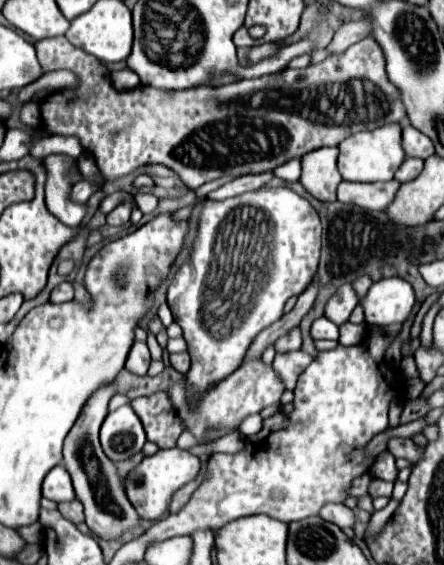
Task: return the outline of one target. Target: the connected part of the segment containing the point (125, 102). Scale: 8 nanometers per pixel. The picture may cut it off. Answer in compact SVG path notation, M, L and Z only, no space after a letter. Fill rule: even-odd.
M56 36L56 38L46 38L46 40L40 40L36 42L36 52L38 52L38 62L42 66L44 72L50 72L50 70L60 70L60 68L68 68L72 72L76 72L76 76L80 78L80 86L74 88L74 90L60 90L60 92L54 92L52 96L46 98L46 102L42 102L40 106L40 114L42 114L42 126L50 132L50 134L62 134L62 136L78 136L82 146L94 156L96 160L96 166L100 168L100 172L112 180L112 178L120 178L124 174L130 174L132 170L136 170L138 166L144 166L144 164L164 164L168 168L172 168L180 180L196 190L198 186L202 186L204 182L210 182L210 180L216 180L216 178L222 178L222 176L246 176L246 174L262 174L262 172L272 172L274 168L286 164L288 160L292 158L302 158L304 154L312 152L312 150L318 150L322 146L338 146L344 138L360 132L360 130L374 130L378 126L384 126L384 124L390 124L390 122L402 122L406 118L406 108L404 108L404 102L400 98L400 90L388 80L386 76L386 60L384 60L384 52L380 48L380 44L374 40L374 38L364 38L360 40L358 44L352 44L348 48L348 52L342 52L342 54L336 54L336 56L328 56L322 64L310 64L306 68L300 68L300 70L294 70L294 68L286 68L284 72L278 72L278 74L270 74L270 76L262 76L262 78L256 78L256 80L236 80L232 84L224 84L224 86L218 86L218 88L212 88L212 86L196 86L196 88L190 88L190 90L184 90L184 92L176 92L176 94L166 94L164 90L158 90L158 88L148 88L148 86L136 86L134 90L116 90L108 78L108 70L100 64L100 60L96 60L94 56L86 54L82 48L76 48L72 46L66 36ZM352 86L358 86L358 102L356 102L356 94L350 90Z

